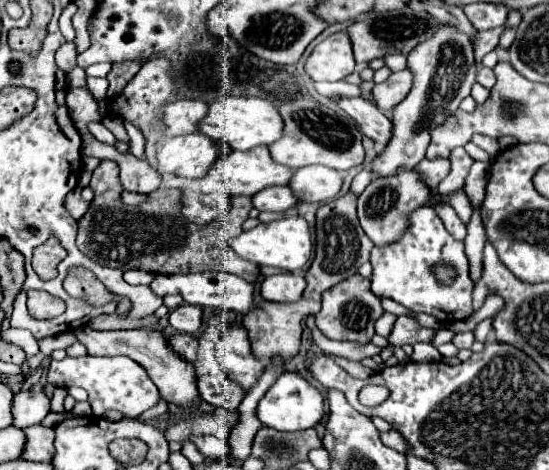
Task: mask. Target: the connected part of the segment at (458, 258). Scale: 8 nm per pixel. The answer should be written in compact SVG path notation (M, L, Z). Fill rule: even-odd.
M419 207L417 211L411 213L411 227L405 233L405 239L401 239L395 245L387 245L387 247L373 247L371 251L371 265L373 265L373 275L371 275L371 291L377 297L387 297L393 299L397 303L401 303L403 307L415 311L415 313L429 313L433 315L439 323L451 323L451 321L459 321L459 319L467 319L473 315L473 307L471 307L471 291L473 291L473 283L469 279L469 262L465 255L465 246L463 242L455 241L447 229L443 227L443 221L435 215L435 209L431 207ZM433 263L453 263L457 267L457 279L451 287L439 287L439 283L435 281L433 273L431 273L431 265Z

